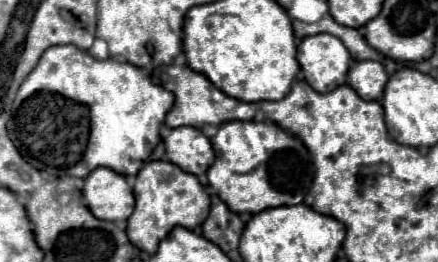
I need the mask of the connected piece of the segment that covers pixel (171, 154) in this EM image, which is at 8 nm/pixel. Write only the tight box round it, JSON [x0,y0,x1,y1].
[166,126,214,174]

